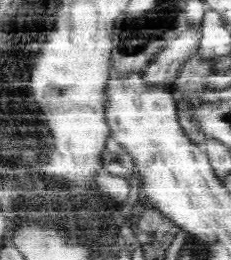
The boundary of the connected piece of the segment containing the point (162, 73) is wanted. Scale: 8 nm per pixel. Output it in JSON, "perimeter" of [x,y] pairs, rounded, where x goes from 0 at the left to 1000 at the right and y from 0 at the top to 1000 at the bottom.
{"perimeter":[[[818,100],[779,150],[693,188],[693,204],[636,246],[632,273],[615,281],[623,308],[645,327],[688,338],[753,319],[788,250],[866,173],[870,150],[870,112]]]}

